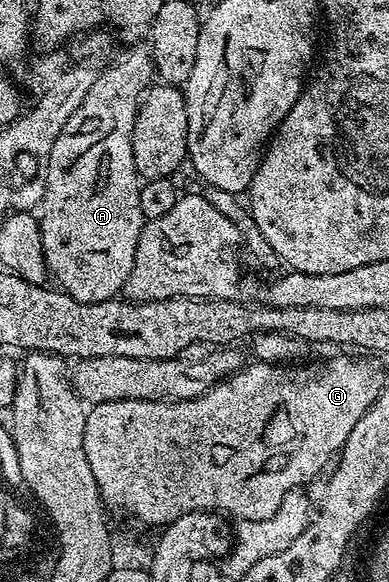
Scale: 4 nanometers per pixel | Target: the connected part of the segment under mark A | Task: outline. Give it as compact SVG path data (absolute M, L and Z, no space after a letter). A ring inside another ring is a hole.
M146 45L125 51L108 70L100 73L85 100L81 100L77 112L69 116L69 124L61 128L61 136L57 136L47 157L41 203L43 214L38 215L43 251L50 277L59 281L56 282L58 289L78 302L112 301L122 291L129 272L133 272L137 240L145 225L139 195L141 179L133 164L133 128L139 100L147 93L155 77L155 66Z

